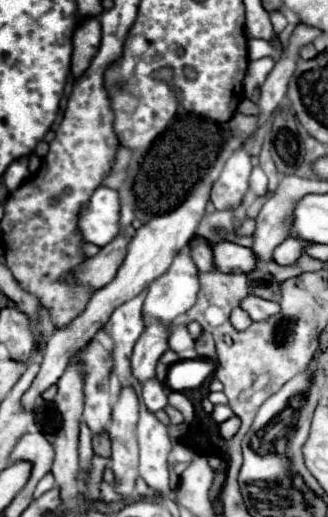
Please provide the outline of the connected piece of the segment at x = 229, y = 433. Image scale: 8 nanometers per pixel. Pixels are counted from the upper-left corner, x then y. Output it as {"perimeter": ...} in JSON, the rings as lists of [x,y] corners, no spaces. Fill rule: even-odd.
{"perimeter":[[[231,417],[229,421],[225,421],[225,423],[221,425],[221,435],[223,435],[225,439],[231,439],[231,437],[237,433],[239,427],[241,427],[241,419],[239,419],[239,417]]]}

